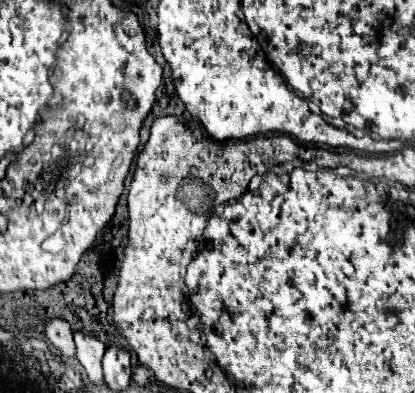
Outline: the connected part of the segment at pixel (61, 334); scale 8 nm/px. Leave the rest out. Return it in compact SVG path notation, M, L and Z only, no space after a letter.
M54 318L46 324L46 336L48 340L64 354L64 356L74 356L76 348L74 348L74 340L72 340L72 328L66 320L62 318Z

